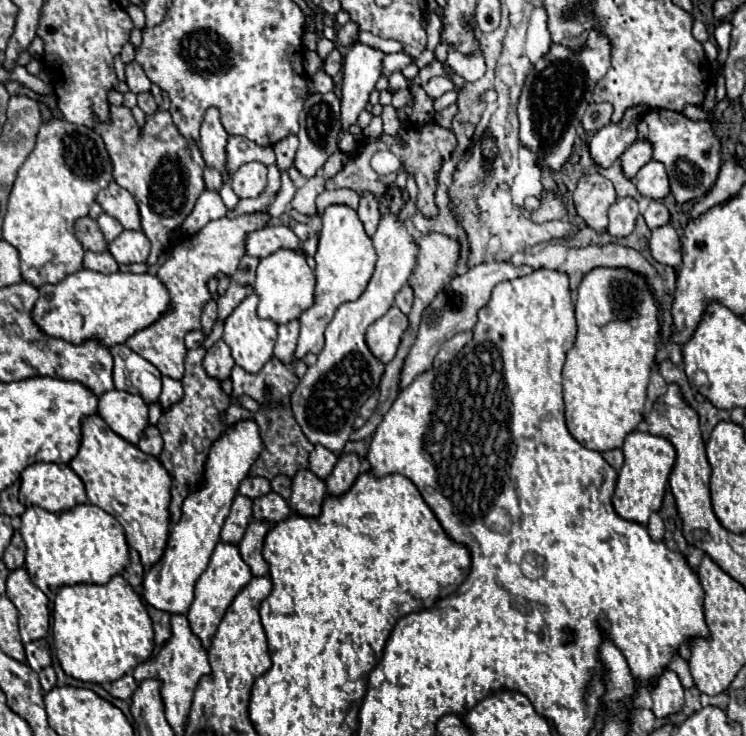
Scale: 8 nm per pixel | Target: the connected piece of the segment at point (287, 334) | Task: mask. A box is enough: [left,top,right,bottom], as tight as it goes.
[274,319,298,365]

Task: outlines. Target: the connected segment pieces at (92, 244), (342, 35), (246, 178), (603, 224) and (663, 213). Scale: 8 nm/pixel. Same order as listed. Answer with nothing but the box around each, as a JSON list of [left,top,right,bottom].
[[76,217,108,253],[337,21,358,47],[230,161,268,197],[574,173,616,231],[642,201,670,229]]

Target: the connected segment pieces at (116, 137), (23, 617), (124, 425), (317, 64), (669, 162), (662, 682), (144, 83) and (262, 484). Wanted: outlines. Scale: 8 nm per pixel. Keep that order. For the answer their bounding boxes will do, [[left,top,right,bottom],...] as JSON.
[[94,105,206,267],[6,567,50,643],[98,391,148,443],[304,51,322,75],[638,109,722,203],[652,669,684,719],[126,61,150,93],[240,477,270,499]]

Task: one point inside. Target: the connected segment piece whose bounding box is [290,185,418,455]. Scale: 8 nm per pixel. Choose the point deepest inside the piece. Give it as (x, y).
(325, 403)

